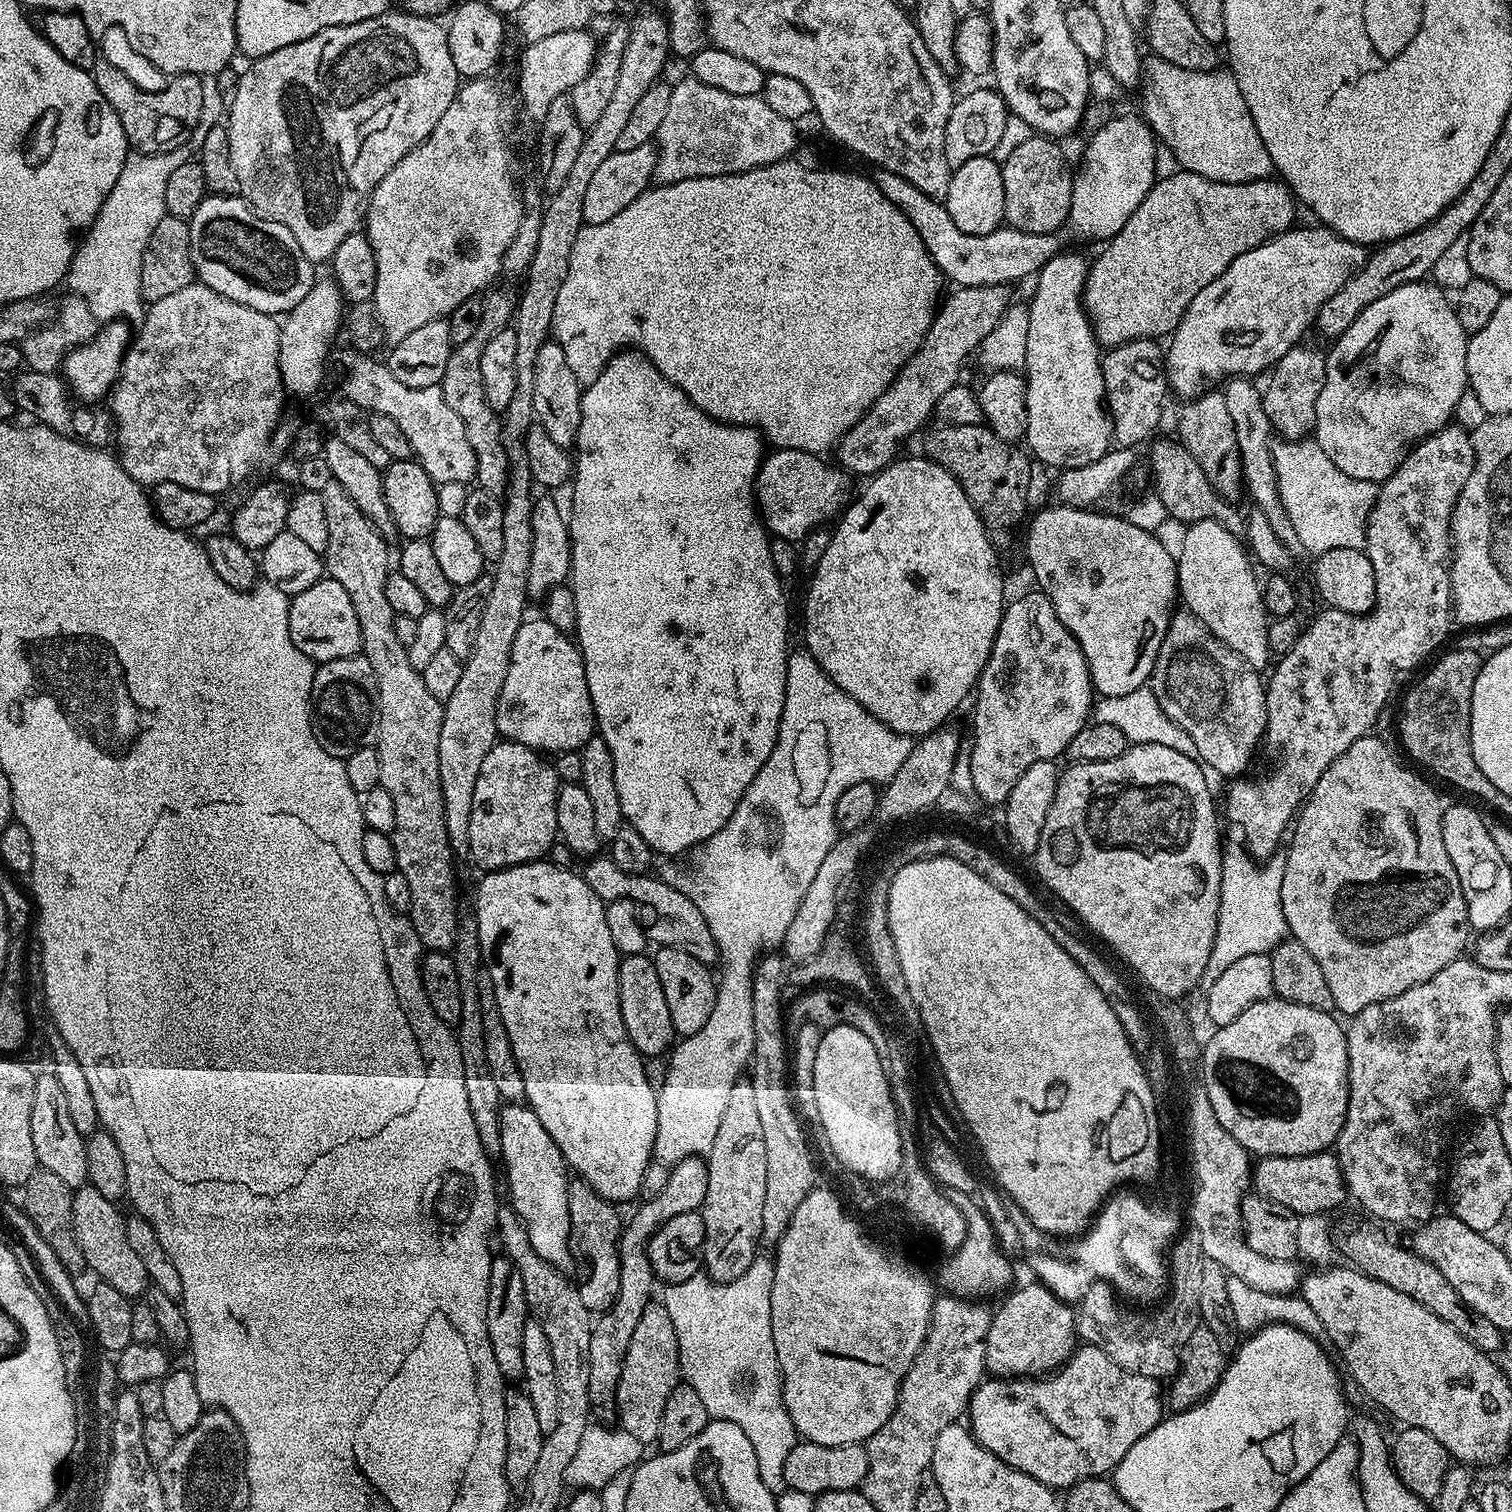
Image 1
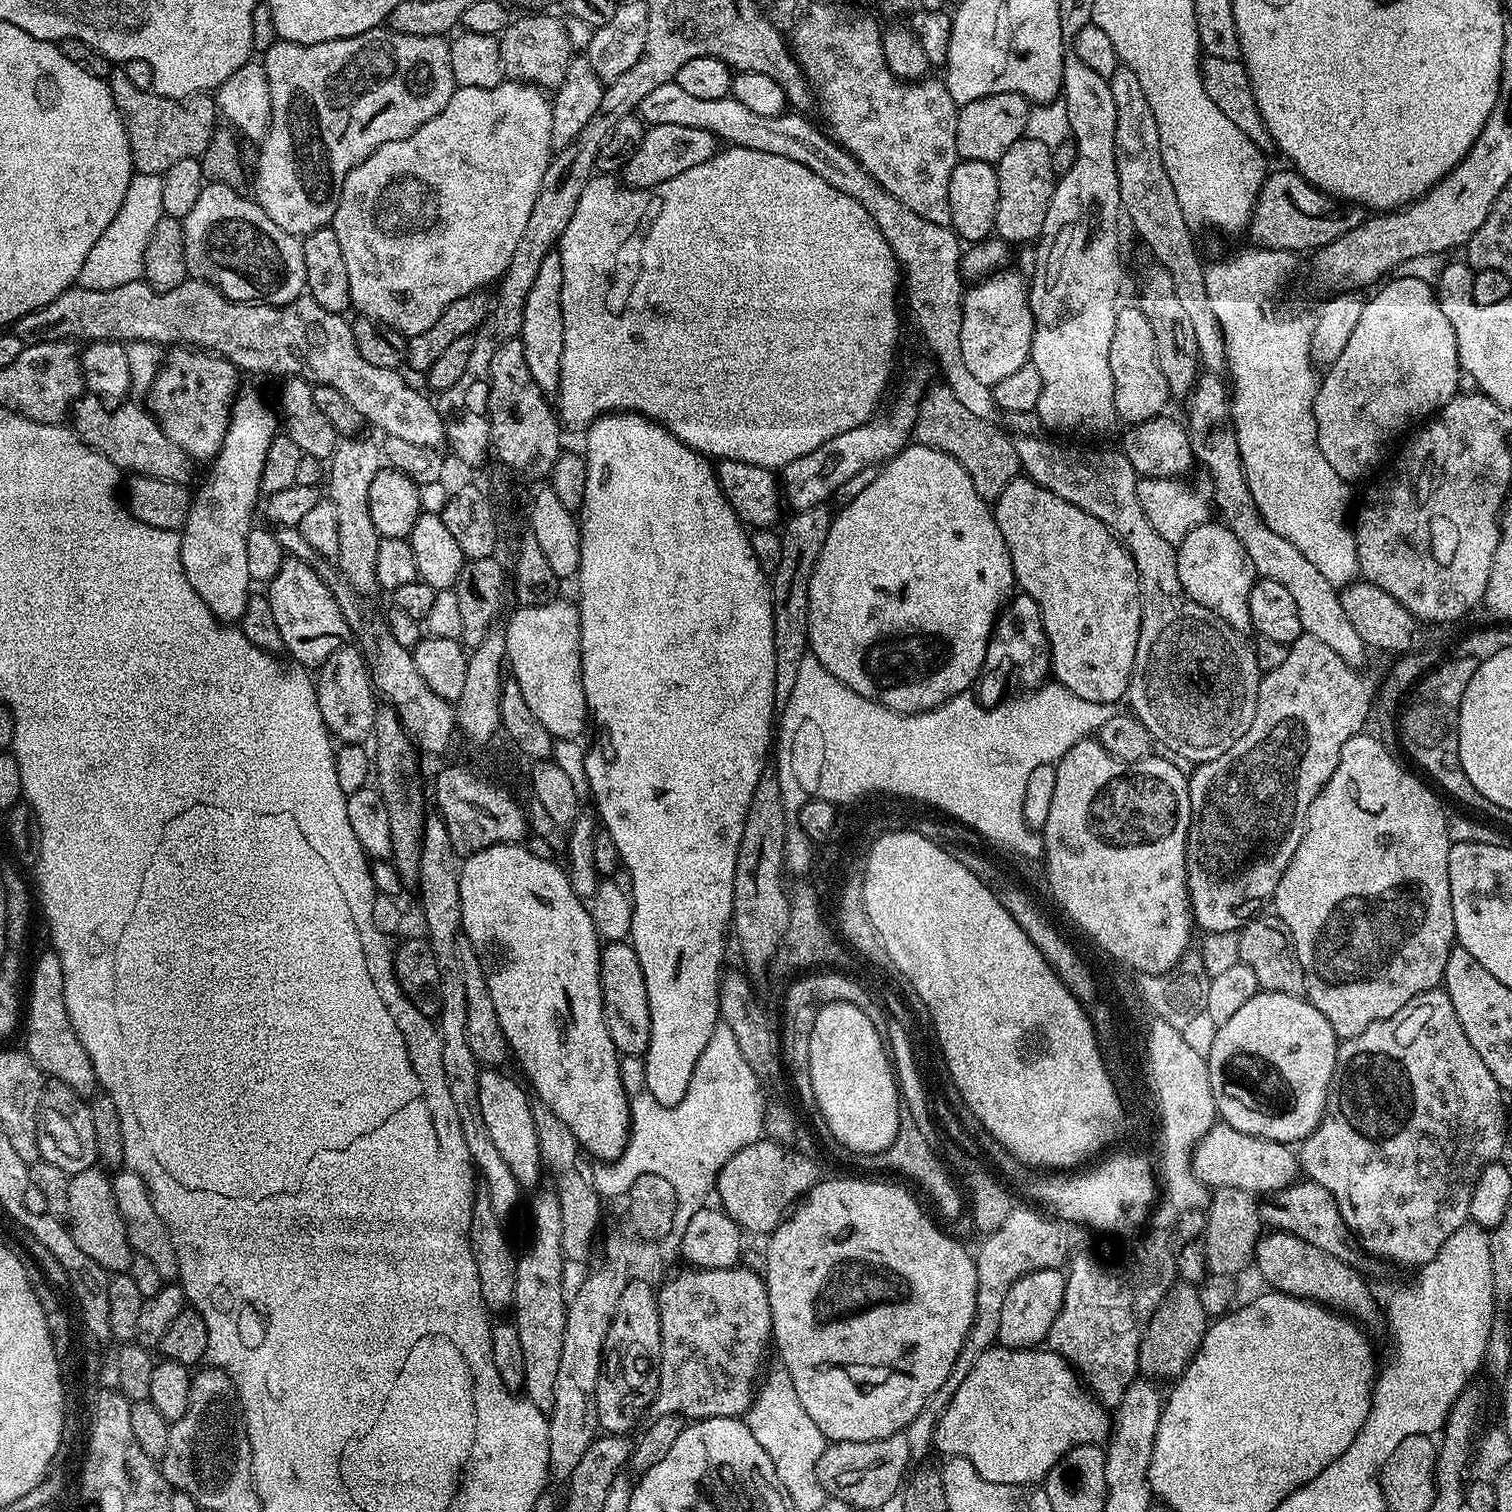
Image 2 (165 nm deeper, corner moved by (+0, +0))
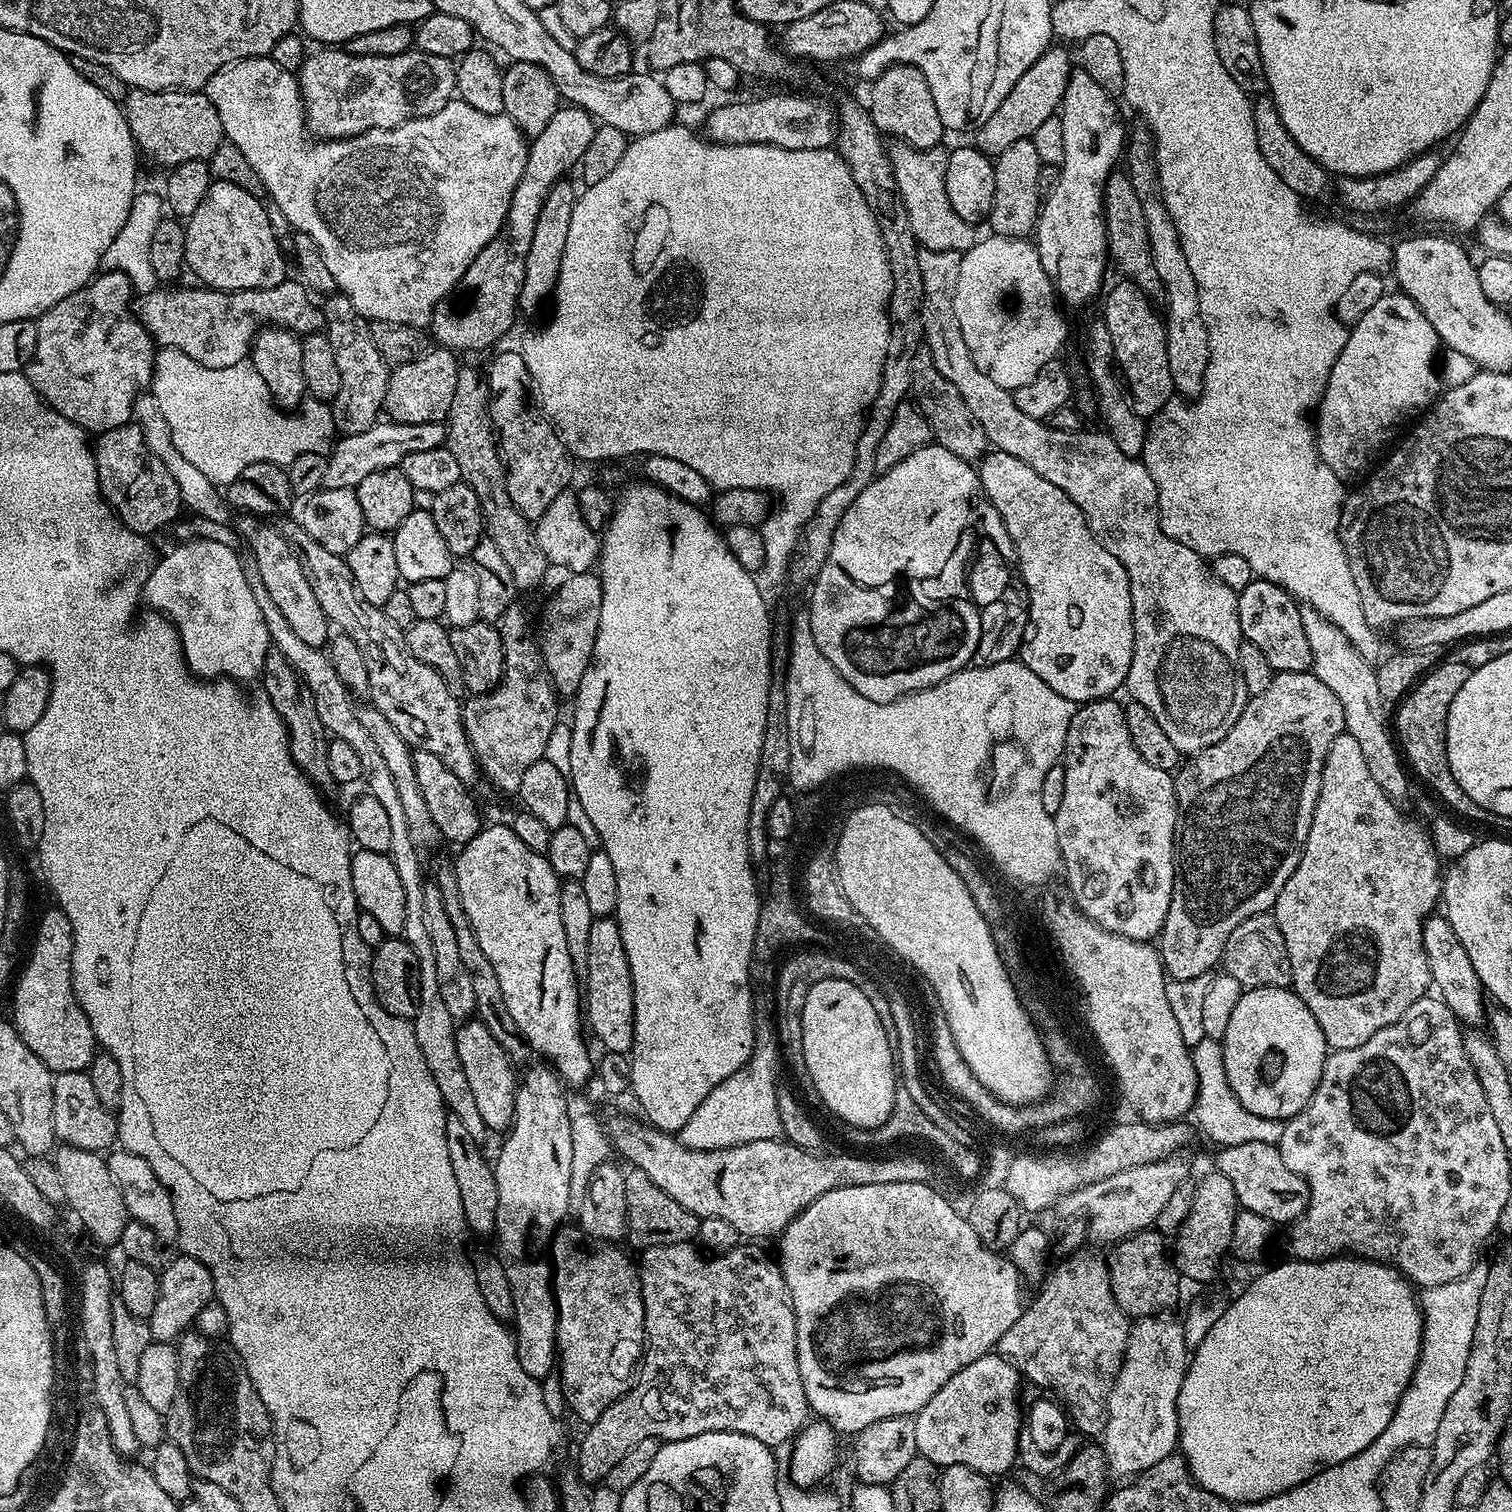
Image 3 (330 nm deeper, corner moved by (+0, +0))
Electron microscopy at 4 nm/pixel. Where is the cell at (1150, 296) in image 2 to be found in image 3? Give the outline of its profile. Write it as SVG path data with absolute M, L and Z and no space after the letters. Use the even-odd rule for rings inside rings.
M1123 171L1113 172L1104 187L1104 221L1108 235L1108 255L1111 263L1120 267L1119 275L1131 280L1146 293L1159 293L1160 279L1150 250L1150 238L1146 234L1142 196L1132 184L1131 175Z

